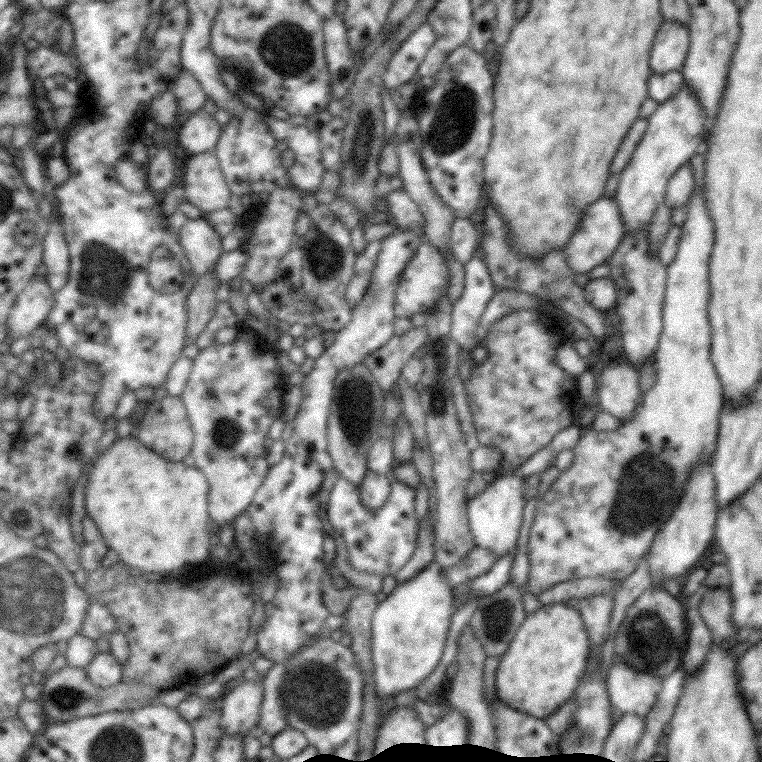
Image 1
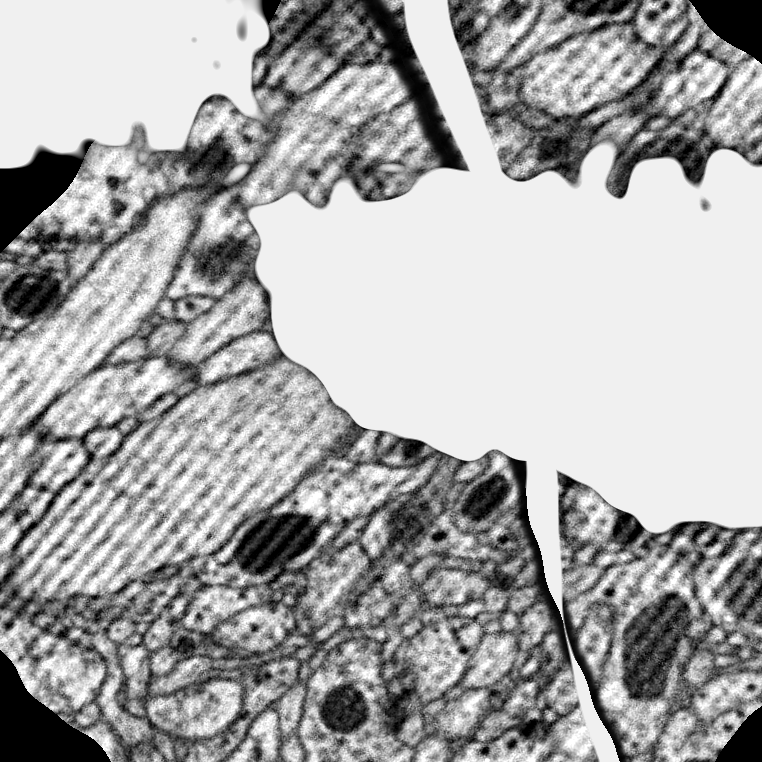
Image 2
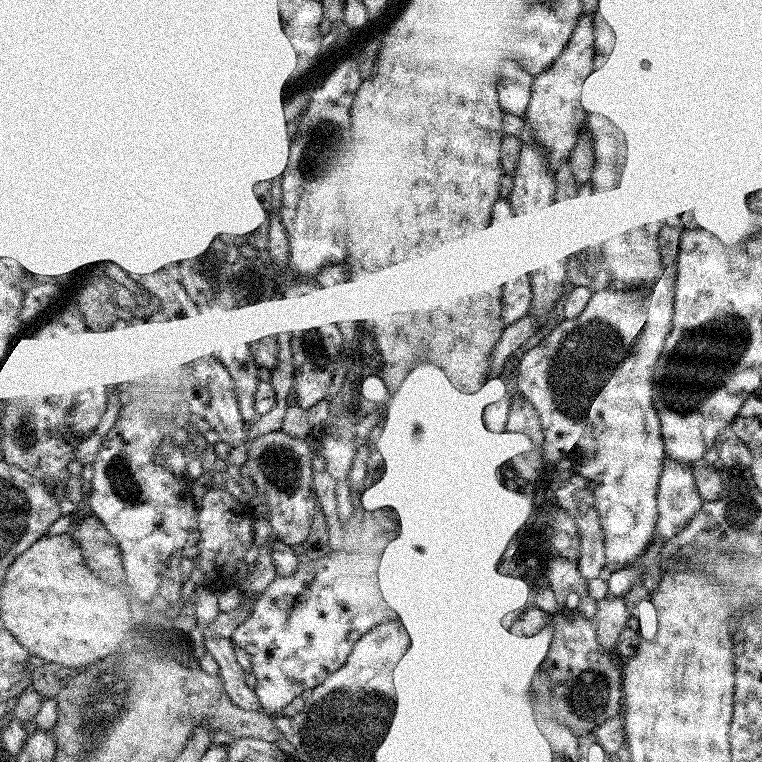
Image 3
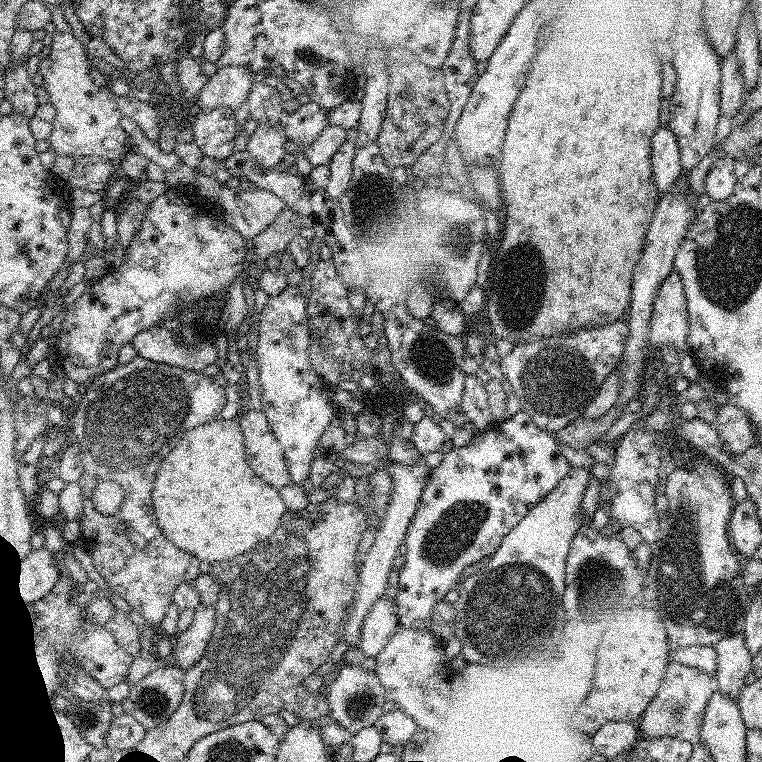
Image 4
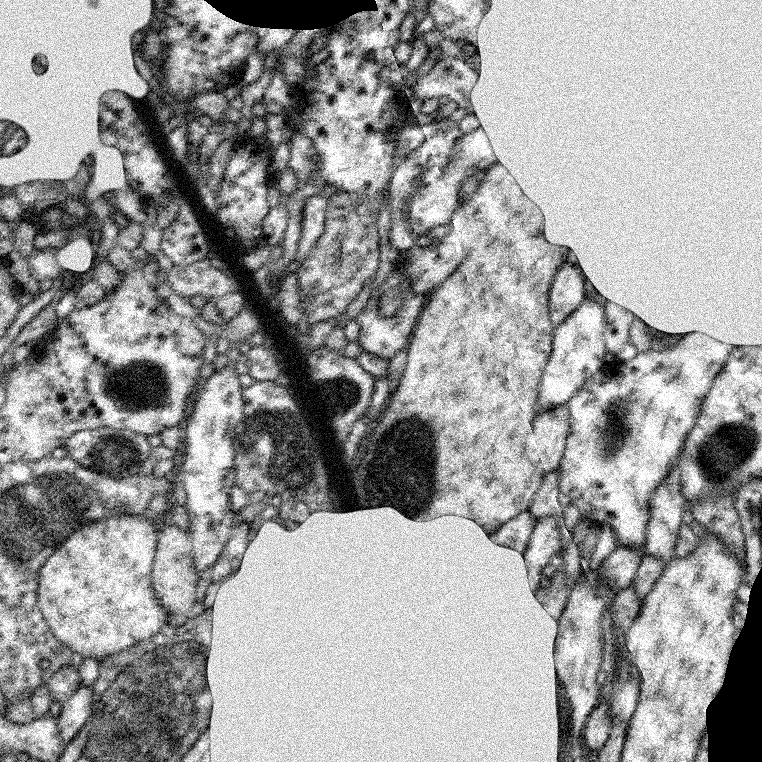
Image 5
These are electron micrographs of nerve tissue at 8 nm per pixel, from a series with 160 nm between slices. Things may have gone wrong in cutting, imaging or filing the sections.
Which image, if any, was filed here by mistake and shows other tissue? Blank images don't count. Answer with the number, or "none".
none

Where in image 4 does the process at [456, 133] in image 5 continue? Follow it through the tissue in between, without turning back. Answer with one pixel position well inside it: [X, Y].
[494, 13]

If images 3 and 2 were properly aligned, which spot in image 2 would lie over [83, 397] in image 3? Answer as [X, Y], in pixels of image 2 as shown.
[595, 601]

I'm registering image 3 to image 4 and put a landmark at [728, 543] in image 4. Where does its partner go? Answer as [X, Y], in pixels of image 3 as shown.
[595, 620]

